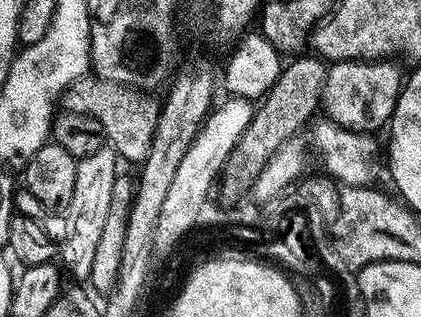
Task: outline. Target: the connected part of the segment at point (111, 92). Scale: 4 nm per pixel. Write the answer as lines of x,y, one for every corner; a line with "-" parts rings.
87,73
78,79
64,93
64,103
69,112
83,117
89,117
98,123
101,134
111,139
117,154
135,165
141,165
148,157
150,142
153,141
154,130
157,127
160,103
150,93
137,89
122,87
112,81
104,81

